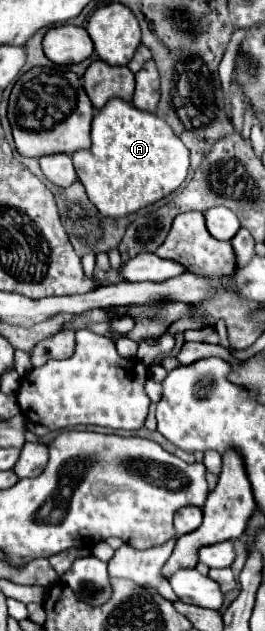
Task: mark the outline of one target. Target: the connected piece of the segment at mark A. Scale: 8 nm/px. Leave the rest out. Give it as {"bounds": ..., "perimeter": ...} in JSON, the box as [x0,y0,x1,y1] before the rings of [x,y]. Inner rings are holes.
{"bounds":[72,99,190,217],"perimeter":[[[122,99],[108,101],[106,107],[102,107],[94,115],[92,147],[86,151],[76,151],[72,155],[72,159],[74,159],[74,169],[78,173],[78,179],[86,187],[90,201],[106,217],[126,217],[146,205],[160,201],[162,197],[170,195],[176,187],[180,187],[184,183],[184,179],[188,177],[188,169],[190,169],[190,151],[176,137],[176,133],[170,129],[170,125],[164,119],[160,119],[158,115],[140,111]]]}

